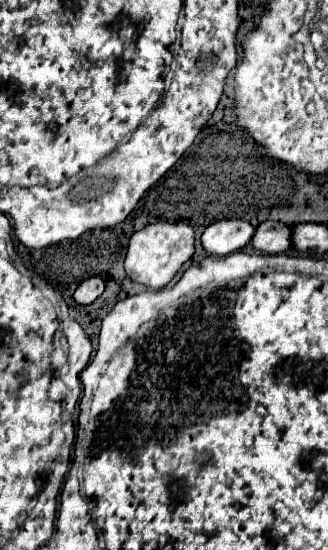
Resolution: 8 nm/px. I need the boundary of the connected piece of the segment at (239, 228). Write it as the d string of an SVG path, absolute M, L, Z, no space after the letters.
M218 220L204 230L202 246L212 254L226 256L242 250L252 240L254 230L256 228L244 220Z

